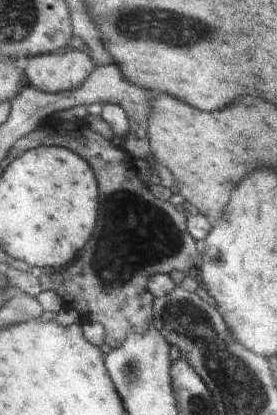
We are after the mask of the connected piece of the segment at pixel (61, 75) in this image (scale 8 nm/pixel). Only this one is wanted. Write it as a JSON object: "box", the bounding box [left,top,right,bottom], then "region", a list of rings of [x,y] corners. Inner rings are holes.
{"box":[22,48,94,93],"region":[[[73,48],[30,56],[22,64],[26,85],[46,93],[79,87],[94,68],[87,54]]]}

